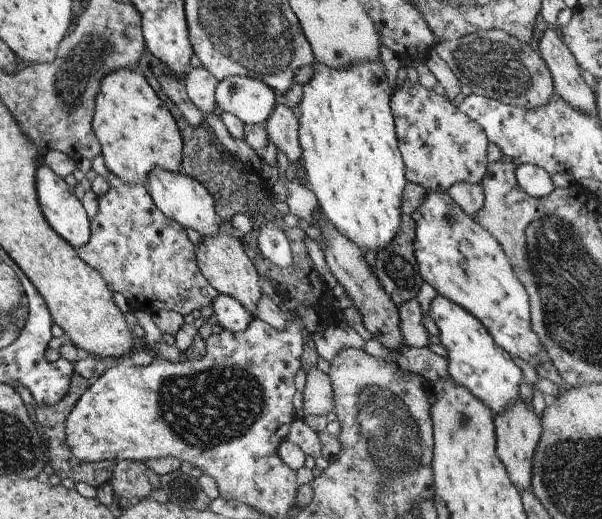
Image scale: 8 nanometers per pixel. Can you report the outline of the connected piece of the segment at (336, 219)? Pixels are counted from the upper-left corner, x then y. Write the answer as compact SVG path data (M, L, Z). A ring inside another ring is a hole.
M363 60L356 64L349 64L346 68L328 68L325 64L317 61L311 63L313 67L312 75L309 80L301 86L301 98L298 101L295 110L299 111L298 116L298 142L300 145L300 159L302 169L305 175L305 185L313 192L317 200L318 207L343 237L352 241L362 253L365 249L374 250L375 252L382 247L386 247L389 242L392 242L395 232L398 232L400 219L402 214L400 210L400 201L406 179L404 176L404 163L397 147L397 136L394 128L394 121L389 107L390 94L393 92L387 82L385 76L385 67L381 64L381 60Z

